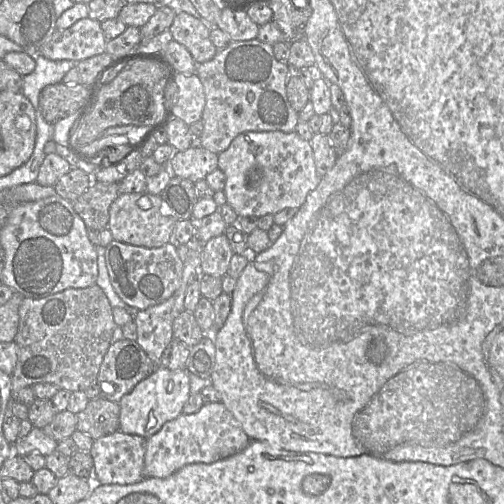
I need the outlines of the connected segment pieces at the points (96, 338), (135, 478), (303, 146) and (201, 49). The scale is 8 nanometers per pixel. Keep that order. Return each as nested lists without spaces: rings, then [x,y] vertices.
[[[98,285],[88,288],[69,288],[41,299],[25,298],[19,307],[19,326],[15,337],[18,360],[11,375],[12,398],[3,421],[3,434],[11,444],[19,439],[20,420],[12,412],[14,394],[24,387],[38,383],[49,383],[70,392],[85,391],[97,381],[100,366],[112,343],[112,334],[118,327],[113,319],[112,307],[104,291]]]
[[[121,430],[94,440],[90,454],[94,462],[94,483],[133,484],[144,479],[144,457],[147,439]]]
[[[282,131],[241,133],[233,139],[225,151],[218,154],[218,168],[226,176],[224,193],[227,203],[240,217],[260,218],[269,214],[274,215],[286,208],[299,209],[322,178],[317,173],[311,142],[301,138],[296,131],[290,133]]]
[[[186,12],[176,14],[169,28],[174,41],[183,45],[197,64],[211,60],[218,49],[210,39],[210,25]]]

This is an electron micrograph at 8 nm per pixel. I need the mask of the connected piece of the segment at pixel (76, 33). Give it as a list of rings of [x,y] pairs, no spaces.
[[[89,17],[78,20],[65,30],[55,30],[52,37],[39,48],[39,54],[49,60],[81,60],[106,52],[107,40],[101,28],[101,23]]]

